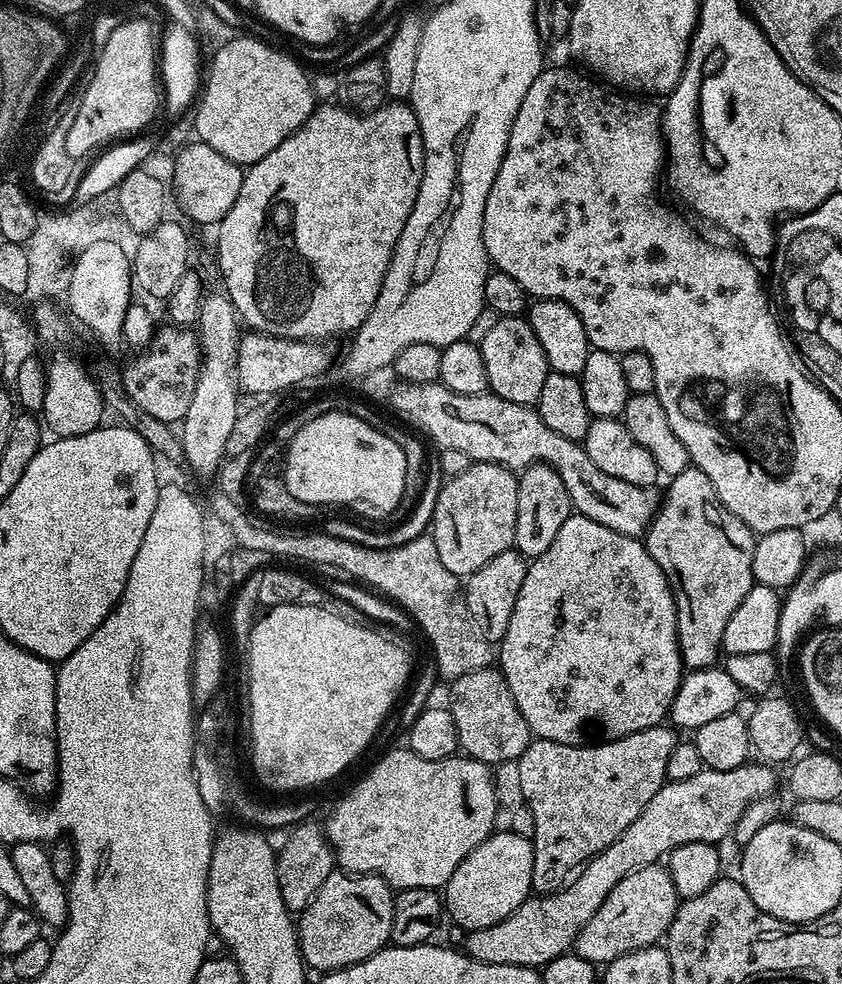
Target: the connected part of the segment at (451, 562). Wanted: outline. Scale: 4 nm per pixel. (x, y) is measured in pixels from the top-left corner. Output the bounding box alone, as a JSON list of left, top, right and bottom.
[430,462,518,578]

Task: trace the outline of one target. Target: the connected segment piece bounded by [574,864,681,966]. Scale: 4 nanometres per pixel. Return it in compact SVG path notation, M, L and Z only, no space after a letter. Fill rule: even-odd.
M651 864L642 870L634 870L634 874L626 874L626 878L606 894L606 902L598 906L594 918L590 918L578 934L574 951L586 958L586 962L606 966L614 962L614 958L622 958L622 954L659 945L667 937L680 902L667 867Z

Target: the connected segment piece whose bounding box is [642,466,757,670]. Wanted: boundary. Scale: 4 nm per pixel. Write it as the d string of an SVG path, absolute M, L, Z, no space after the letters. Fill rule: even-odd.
M689 466L682 470L682 474L671 477L667 484L668 489L665 487L662 492L660 509L656 511L656 517L652 519L652 525L642 539L650 558L654 558L658 566L662 566L662 574L666 574L672 588L672 597L676 603L680 657L685 669L711 668L721 659L722 634L726 634L726 625L729 624L734 610L738 610L742 598L746 598L746 594L750 594L752 589L757 537L746 526L746 522L742 522L742 518L738 518L721 502L710 478L706 478L700 468Z

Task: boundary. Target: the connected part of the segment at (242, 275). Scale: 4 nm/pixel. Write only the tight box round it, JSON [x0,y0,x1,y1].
[216,102,424,342]

